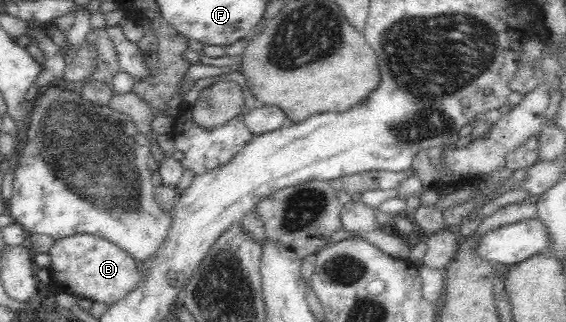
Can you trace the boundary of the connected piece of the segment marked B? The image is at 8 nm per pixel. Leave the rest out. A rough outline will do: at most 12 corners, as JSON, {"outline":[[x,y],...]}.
{"outline":[[92,234],[54,240],[50,281],[92,303],[135,290],[140,263]]}

